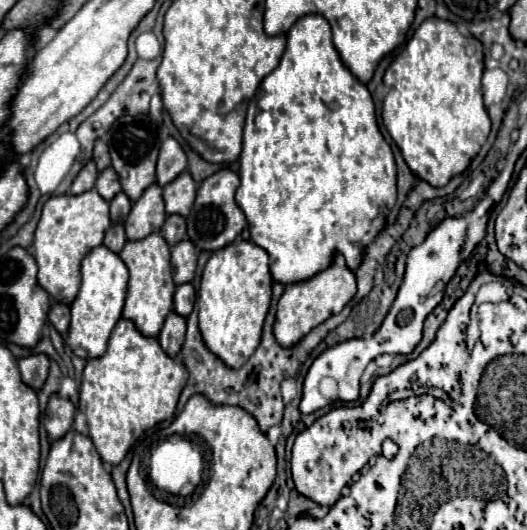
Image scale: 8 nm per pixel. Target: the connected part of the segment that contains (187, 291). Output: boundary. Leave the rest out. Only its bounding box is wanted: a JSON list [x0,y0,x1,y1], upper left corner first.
[174,283,196,317]

